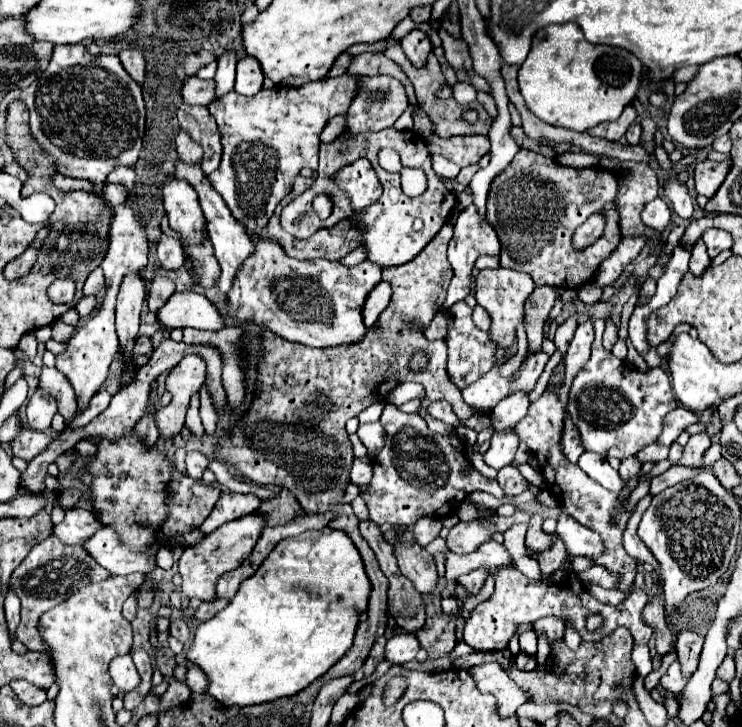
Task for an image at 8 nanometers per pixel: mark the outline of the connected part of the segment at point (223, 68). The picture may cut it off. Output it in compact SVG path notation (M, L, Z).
M233 48L225 50L219 58L217 58L217 96L223 96L225 92L233 90L233 82L235 82L235 64L237 64L237 54Z

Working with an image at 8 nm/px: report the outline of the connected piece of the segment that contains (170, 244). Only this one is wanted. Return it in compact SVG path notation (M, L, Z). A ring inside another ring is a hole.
M165 234L159 240L157 256L159 256L159 262L161 262L163 270L177 272L183 266L183 248L181 248L181 242L173 240L173 238L165 236Z

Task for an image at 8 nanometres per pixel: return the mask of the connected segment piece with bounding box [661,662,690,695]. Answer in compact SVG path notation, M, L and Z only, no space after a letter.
M673 662L673 664L669 666L669 670L665 672L665 676L661 678L661 686L673 695L677 695L683 690L689 679L690 677L683 676L681 664L679 664L679 662Z

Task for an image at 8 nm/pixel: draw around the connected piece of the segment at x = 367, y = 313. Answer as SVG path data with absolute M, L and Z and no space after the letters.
M381 280L365 298L365 304L363 304L363 322L367 326L373 326L379 318L379 314L387 308L391 300L391 286L389 282Z

